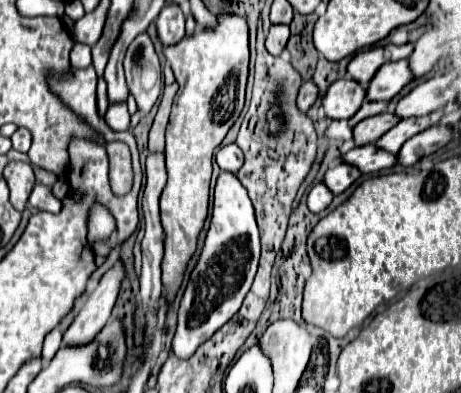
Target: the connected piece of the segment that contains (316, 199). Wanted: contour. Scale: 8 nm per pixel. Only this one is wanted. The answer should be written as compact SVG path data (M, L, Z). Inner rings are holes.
M325 182L315 184L313 190L311 190L309 196L307 196L307 206L309 206L311 212L323 212L331 202L333 202L333 196L331 196L331 192L327 190Z

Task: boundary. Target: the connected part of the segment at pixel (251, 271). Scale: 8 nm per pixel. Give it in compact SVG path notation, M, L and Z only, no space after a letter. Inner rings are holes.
M221 172L213 194L213 216L207 230L205 246L179 306L179 324L173 338L173 354L191 358L195 350L209 340L229 318L237 314L245 294L251 288L259 262L259 232L253 204L247 190L233 172Z

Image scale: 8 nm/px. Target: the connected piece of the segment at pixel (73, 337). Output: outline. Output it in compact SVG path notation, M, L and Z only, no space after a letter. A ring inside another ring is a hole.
M117 262L101 278L95 292L91 292L85 298L83 308L63 334L63 346L85 346L87 342L91 342L91 338L95 338L95 334L99 334L99 330L103 330L103 326L109 320L111 308L115 304L123 276L125 276L123 264Z

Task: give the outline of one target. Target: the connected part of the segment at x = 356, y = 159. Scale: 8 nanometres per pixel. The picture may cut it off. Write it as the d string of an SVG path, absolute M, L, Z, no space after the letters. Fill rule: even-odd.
M375 144L355 146L347 154L343 154L341 160L347 164L355 164L363 174L373 174L379 170L389 170L397 166L397 154L387 152Z

